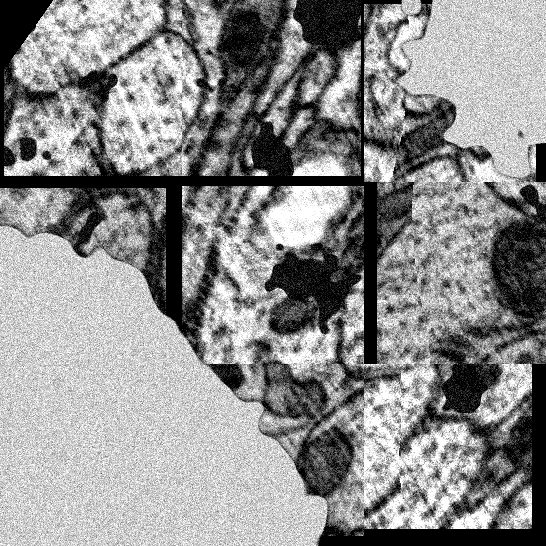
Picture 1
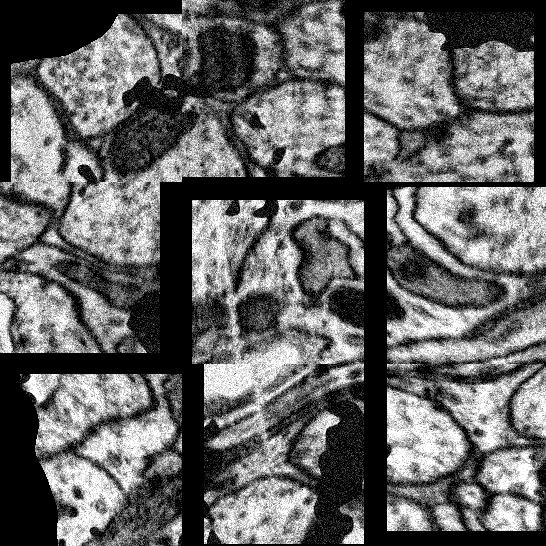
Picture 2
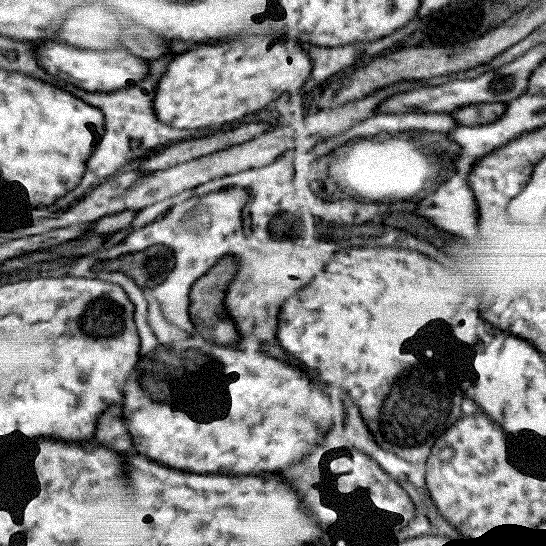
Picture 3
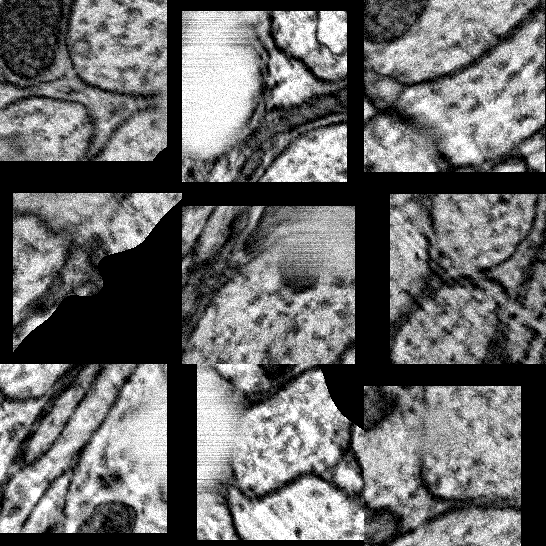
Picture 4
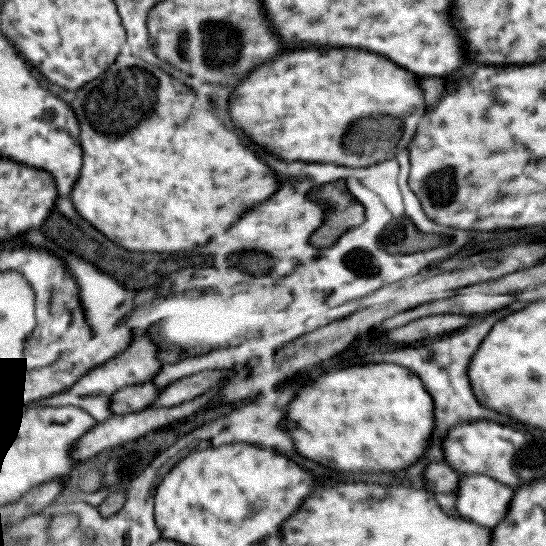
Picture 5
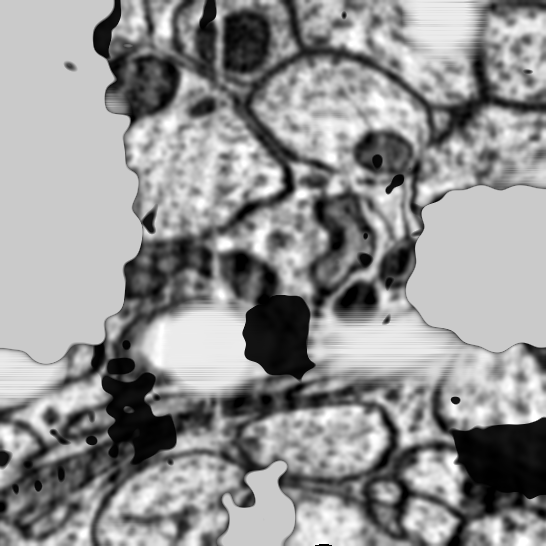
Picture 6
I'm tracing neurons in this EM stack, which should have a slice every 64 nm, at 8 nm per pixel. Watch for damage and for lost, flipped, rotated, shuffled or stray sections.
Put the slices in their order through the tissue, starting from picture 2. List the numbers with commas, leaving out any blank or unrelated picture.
2, 6, 5, 1, 4, 3

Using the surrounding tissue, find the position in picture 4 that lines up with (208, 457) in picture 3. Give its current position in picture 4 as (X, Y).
(482, 37)

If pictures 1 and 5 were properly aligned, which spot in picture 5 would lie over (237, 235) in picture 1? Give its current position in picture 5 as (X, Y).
(259, 339)

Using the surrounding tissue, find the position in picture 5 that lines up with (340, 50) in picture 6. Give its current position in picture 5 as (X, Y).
(335, 44)

